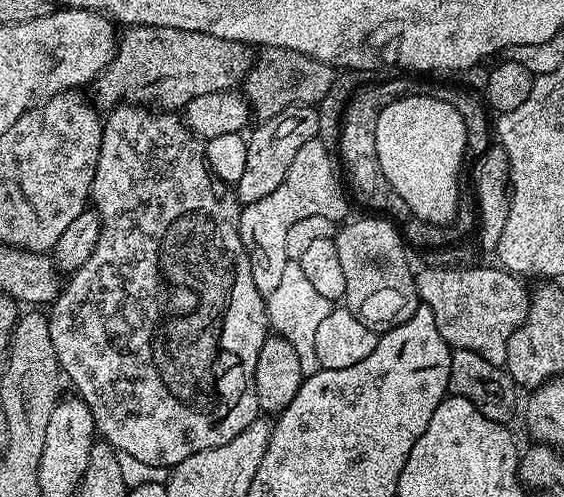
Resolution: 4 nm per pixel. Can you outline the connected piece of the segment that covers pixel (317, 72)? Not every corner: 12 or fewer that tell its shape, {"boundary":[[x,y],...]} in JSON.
{"boundary":[[263,47],[242,83],[263,120],[319,104],[337,71],[290,48]]}

